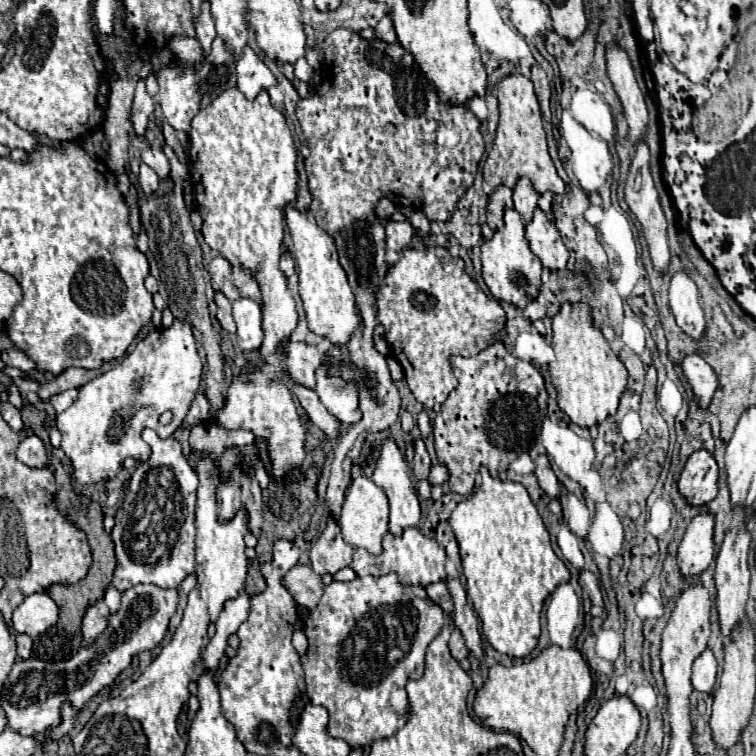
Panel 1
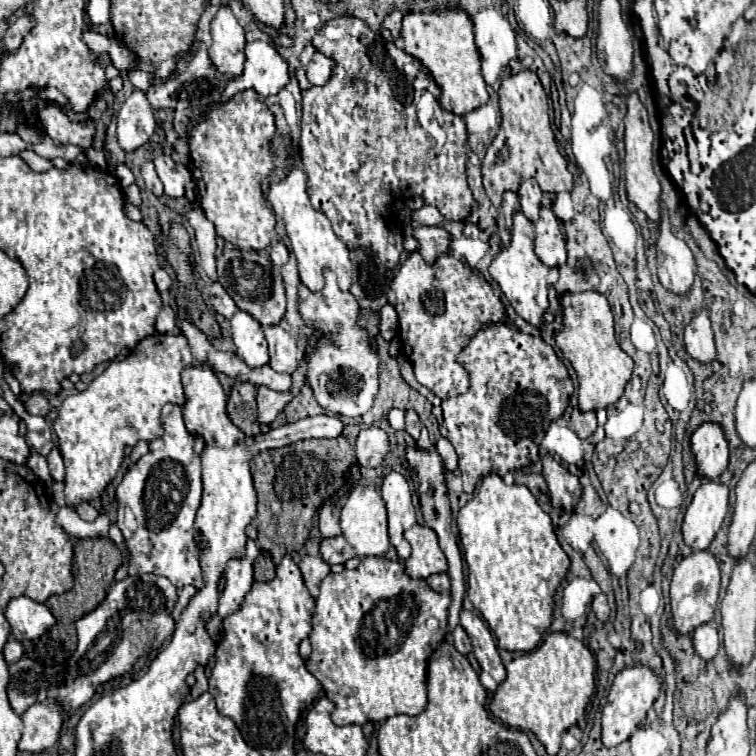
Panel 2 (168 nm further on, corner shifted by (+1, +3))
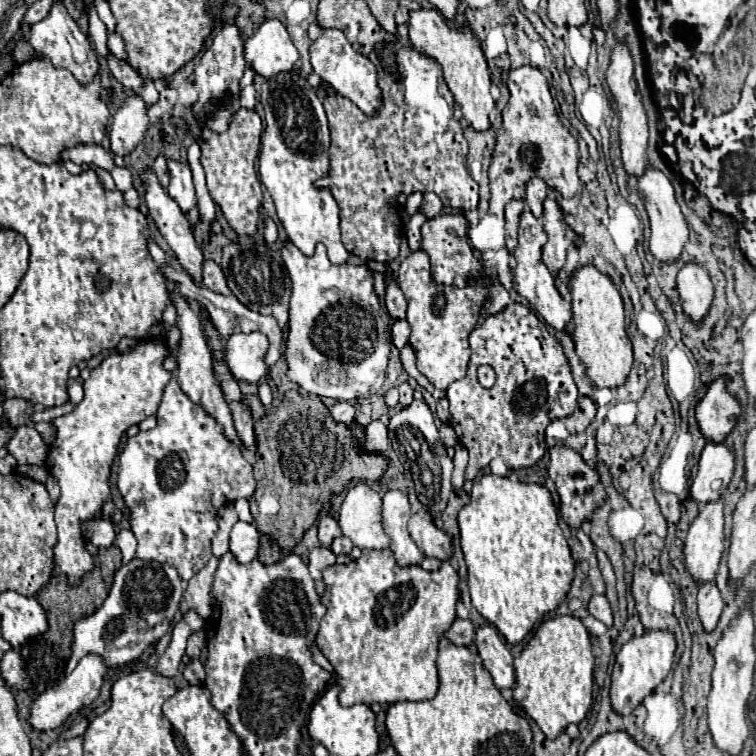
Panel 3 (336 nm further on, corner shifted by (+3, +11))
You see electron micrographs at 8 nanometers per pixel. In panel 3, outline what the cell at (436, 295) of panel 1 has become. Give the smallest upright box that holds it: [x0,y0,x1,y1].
[398,248,490,390]

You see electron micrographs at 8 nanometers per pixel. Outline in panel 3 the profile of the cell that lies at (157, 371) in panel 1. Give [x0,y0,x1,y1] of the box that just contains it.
[48,340,176,584]

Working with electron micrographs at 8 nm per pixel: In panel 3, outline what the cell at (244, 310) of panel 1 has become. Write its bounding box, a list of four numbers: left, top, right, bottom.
[228,332,268,384]

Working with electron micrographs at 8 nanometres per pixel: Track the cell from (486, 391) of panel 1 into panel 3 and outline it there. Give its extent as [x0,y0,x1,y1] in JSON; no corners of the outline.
[446,304,578,480]

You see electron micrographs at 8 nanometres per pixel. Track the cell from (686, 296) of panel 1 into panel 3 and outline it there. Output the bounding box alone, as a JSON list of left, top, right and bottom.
[638,166,688,264]

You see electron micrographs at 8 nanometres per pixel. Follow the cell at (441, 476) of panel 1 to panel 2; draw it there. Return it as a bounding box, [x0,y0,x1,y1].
[436,438,458,472]

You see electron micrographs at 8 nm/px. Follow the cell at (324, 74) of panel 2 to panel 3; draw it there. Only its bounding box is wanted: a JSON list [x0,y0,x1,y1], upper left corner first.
[310,28,380,116]

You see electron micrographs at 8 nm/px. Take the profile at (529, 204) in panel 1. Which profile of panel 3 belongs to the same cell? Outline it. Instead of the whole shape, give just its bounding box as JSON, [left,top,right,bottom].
[524,176,548,218]

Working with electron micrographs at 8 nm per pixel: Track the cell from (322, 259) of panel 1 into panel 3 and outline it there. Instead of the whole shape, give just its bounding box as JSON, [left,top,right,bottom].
[258,72,348,264]

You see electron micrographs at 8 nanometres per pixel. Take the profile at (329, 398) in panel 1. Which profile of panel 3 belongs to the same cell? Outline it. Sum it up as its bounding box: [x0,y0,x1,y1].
[282,242,392,402]

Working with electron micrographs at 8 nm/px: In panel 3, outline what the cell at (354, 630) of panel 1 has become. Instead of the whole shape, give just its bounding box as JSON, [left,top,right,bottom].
[316,550,458,708]

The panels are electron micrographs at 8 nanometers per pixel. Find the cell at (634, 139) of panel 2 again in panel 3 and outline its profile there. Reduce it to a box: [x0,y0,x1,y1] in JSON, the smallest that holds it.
[606,44,648,178]

